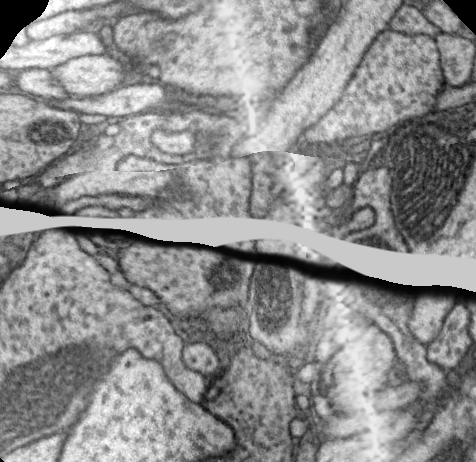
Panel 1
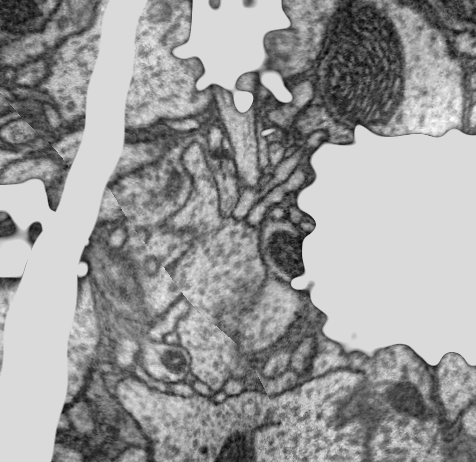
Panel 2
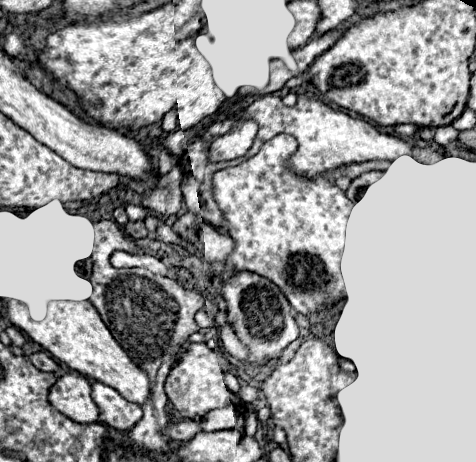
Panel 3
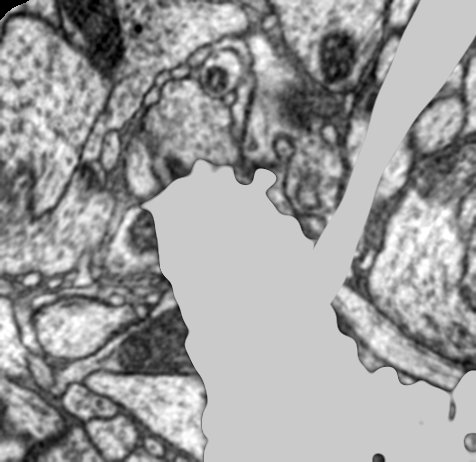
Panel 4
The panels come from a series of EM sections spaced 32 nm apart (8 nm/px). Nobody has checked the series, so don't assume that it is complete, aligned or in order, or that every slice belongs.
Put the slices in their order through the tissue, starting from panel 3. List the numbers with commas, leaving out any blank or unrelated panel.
3, 1, 4, 2

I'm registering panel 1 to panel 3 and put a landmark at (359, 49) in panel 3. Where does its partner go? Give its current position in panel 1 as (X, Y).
(29, 117)

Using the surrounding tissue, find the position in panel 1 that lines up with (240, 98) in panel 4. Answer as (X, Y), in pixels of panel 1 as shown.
(125, 202)

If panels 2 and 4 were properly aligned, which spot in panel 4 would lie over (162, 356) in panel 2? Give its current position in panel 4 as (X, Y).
(230, 75)

